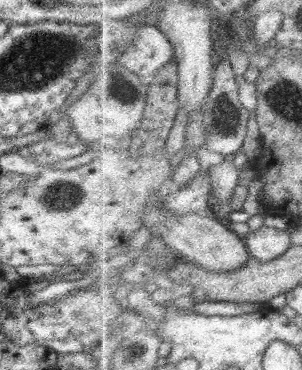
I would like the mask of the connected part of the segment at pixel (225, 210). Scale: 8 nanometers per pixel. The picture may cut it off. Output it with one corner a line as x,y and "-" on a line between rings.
223,161
210,168
211,179
213,179
213,190
215,203
213,210
215,214
229,216
234,212
231,202
235,198
235,190
239,186
240,171
234,161

